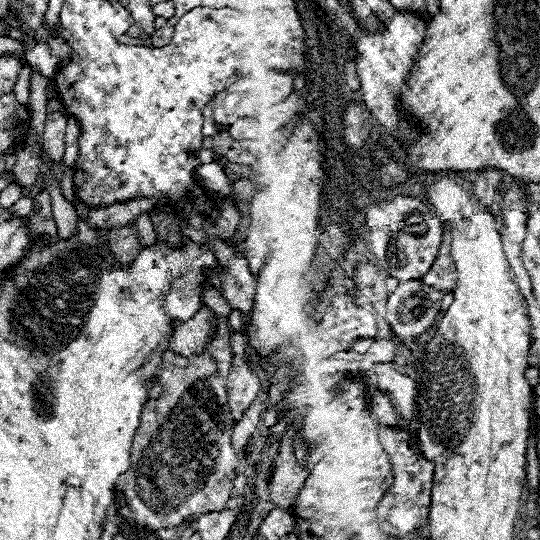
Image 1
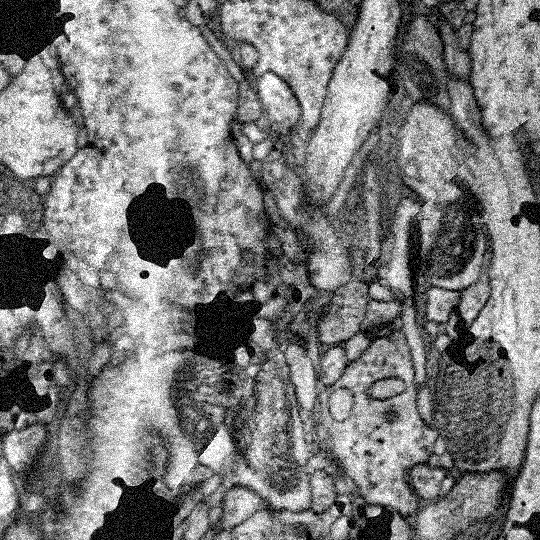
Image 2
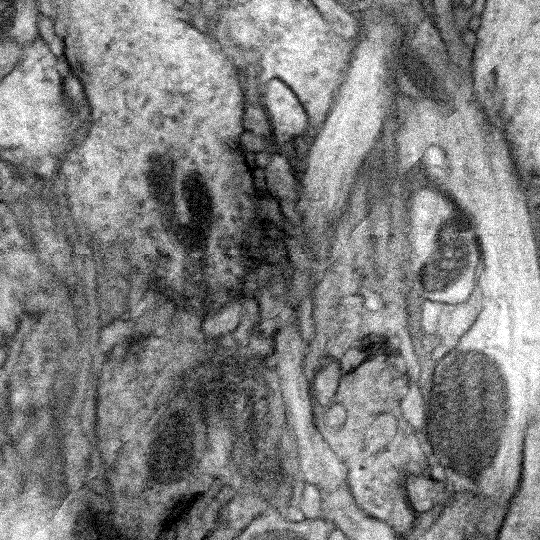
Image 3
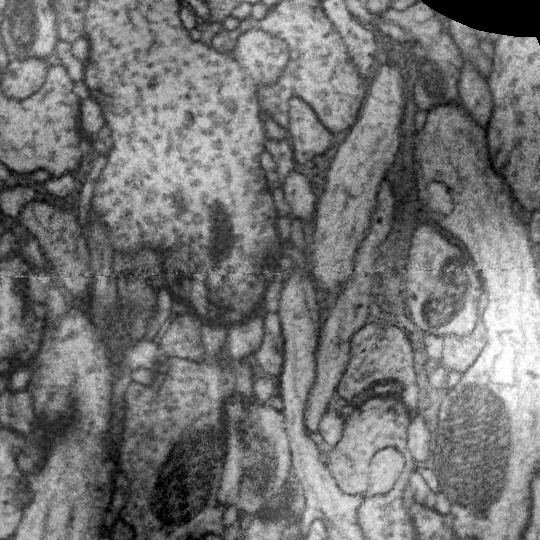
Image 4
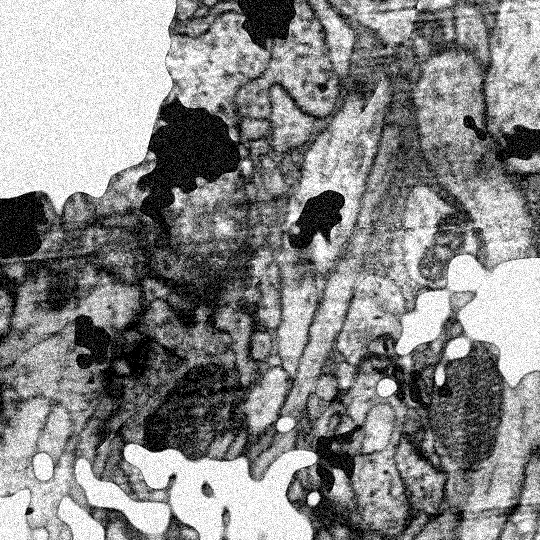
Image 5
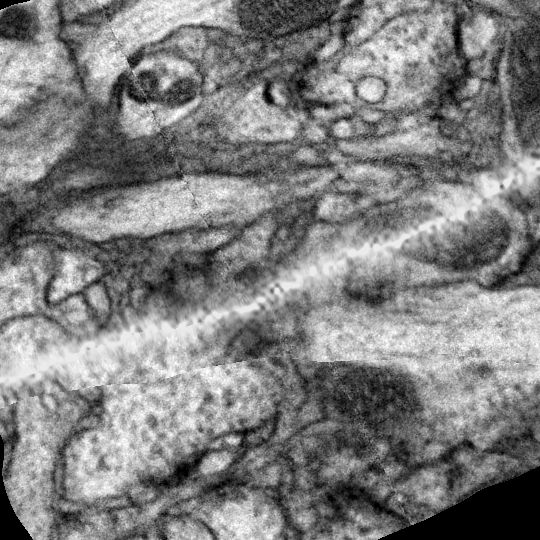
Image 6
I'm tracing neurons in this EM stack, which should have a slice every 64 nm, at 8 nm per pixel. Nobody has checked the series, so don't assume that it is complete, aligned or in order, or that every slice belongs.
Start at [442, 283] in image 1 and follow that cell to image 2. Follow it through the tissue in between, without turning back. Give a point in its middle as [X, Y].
[472, 300]

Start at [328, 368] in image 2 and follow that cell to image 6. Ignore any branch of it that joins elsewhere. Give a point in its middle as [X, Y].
[345, 127]

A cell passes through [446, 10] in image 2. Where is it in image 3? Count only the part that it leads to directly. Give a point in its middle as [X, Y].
[463, 16]

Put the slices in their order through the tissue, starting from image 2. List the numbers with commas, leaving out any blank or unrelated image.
2, 3, 4, 5, 6, 1

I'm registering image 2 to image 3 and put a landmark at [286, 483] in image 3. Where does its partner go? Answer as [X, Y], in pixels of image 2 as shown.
[292, 469]

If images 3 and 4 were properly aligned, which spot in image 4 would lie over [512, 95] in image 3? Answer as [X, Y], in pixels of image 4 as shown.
[513, 130]

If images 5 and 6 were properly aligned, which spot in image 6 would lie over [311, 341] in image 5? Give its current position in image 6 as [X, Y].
[304, 163]

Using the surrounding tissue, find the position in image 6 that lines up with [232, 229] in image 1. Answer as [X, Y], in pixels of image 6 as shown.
[194, 271]

